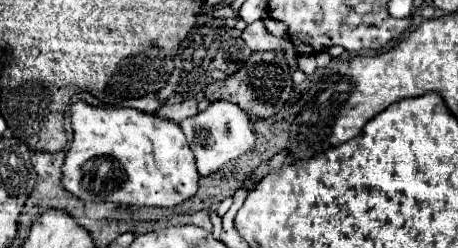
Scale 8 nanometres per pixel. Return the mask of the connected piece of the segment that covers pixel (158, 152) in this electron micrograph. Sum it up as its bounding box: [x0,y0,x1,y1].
[63,100,197,206]

